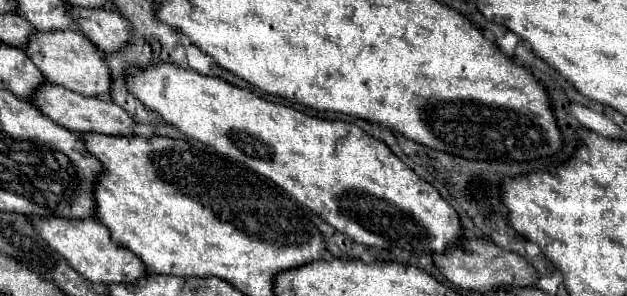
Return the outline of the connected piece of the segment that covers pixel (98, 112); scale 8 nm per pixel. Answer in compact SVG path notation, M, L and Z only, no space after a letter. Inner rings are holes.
M42 84L34 98L30 100L44 116L48 116L50 120L54 120L56 124L68 128L70 132L100 132L100 134L108 134L108 136L130 136L134 134L134 120L114 102L110 100L100 100L96 96L82 96L78 92L54 86L54 84Z

